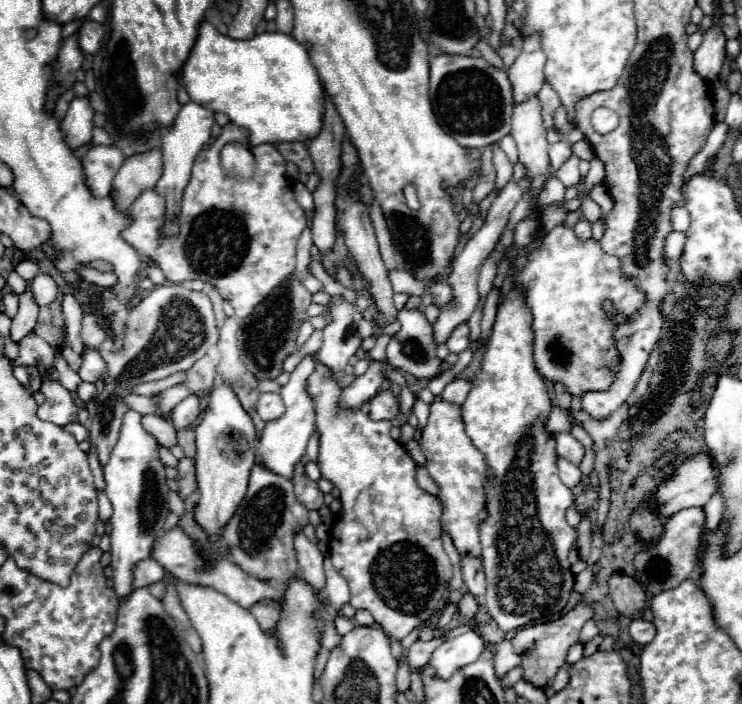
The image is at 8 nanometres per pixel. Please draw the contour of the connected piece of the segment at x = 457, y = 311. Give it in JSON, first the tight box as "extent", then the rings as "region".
{"extent":[434,163,526,343],"region":[[[516,163],[516,167],[514,167],[514,177],[512,177],[510,183],[500,191],[500,195],[492,201],[484,225],[480,227],[480,231],[478,231],[476,235],[472,235],[472,237],[468,239],[468,243],[466,243],[466,245],[460,249],[460,253],[456,255],[456,259],[454,259],[454,263],[452,263],[452,273],[450,273],[450,277],[446,279],[446,281],[452,285],[452,289],[454,289],[454,301],[452,301],[448,307],[442,309],[440,317],[438,317],[436,323],[434,323],[434,337],[436,337],[438,343],[444,343],[444,341],[450,337],[450,333],[454,331],[454,327],[458,327],[460,323],[464,323],[464,319],[468,321],[468,317],[472,315],[474,307],[478,305],[480,299],[478,299],[476,283],[478,283],[480,267],[482,267],[484,259],[494,251],[494,247],[496,247],[496,243],[498,243],[498,239],[500,239],[500,235],[502,235],[502,231],[504,231],[504,227],[506,227],[506,223],[508,223],[510,211],[512,211],[514,205],[522,199],[522,189],[520,189],[520,185],[518,185],[522,179],[526,179],[526,167],[522,167],[522,163]]]}

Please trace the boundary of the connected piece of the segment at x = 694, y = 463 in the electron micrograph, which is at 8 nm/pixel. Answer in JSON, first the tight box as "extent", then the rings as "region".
{"extent":[654,453,716,517],"region":[[[700,453],[682,463],[654,495],[658,513],[670,517],[686,507],[704,507],[716,493],[716,471],[710,467],[708,453]]]}

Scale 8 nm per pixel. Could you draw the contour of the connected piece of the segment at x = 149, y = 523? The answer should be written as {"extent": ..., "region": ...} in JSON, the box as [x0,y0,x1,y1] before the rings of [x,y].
{"extent":[104,411,170,601],"region":[[[128,411],[122,419],[120,439],[110,455],[108,465],[104,467],[104,479],[106,479],[106,495],[114,507],[110,525],[110,541],[112,541],[112,589],[116,591],[118,599],[124,601],[134,585],[134,567],[138,561],[152,557],[154,541],[164,533],[164,519],[170,513],[168,509],[168,477],[166,477],[166,465],[162,463],[158,455],[160,443],[154,435],[150,435],[142,427],[142,413]]]}

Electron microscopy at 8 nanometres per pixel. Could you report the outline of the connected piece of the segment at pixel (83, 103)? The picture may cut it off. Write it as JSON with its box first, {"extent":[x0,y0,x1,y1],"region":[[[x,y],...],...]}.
{"extent":[60,97,94,151],"region":[[[76,97],[70,103],[70,107],[66,111],[66,117],[60,123],[60,131],[64,135],[66,145],[72,151],[90,143],[92,127],[94,127],[92,117],[94,117],[94,111],[92,111],[90,101],[86,97]]]}

